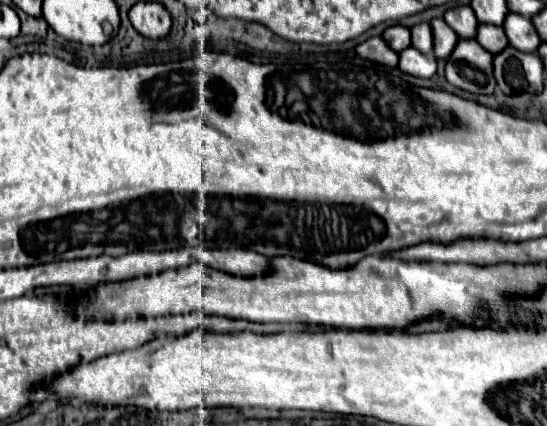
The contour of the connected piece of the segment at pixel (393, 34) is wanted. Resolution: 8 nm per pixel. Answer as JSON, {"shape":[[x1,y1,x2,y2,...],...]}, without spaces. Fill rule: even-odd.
{"shape":[[390,26,384,30,382,34,384,42,388,42,388,46,392,46,392,50,402,52,404,48,410,46,410,30,406,26]]}

